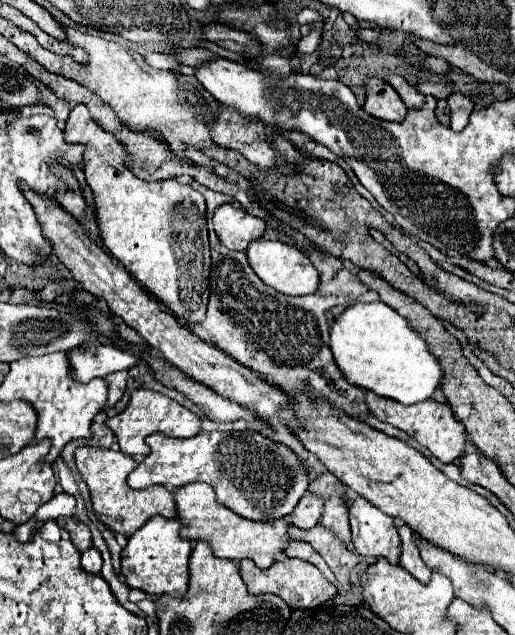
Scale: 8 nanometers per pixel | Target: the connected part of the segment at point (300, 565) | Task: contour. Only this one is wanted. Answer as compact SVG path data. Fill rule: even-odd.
M284 558L284 560L272 564L266 570L256 568L256 564L252 560L240 560L238 568L240 568L240 576L242 576L244 584L248 586L248 592L252 592L252 594L276 594L292 610L296 610L296 608L316 608L316 606L332 600L338 594L336 586L330 584L316 566L312 566L310 562L304 562L300 558Z

